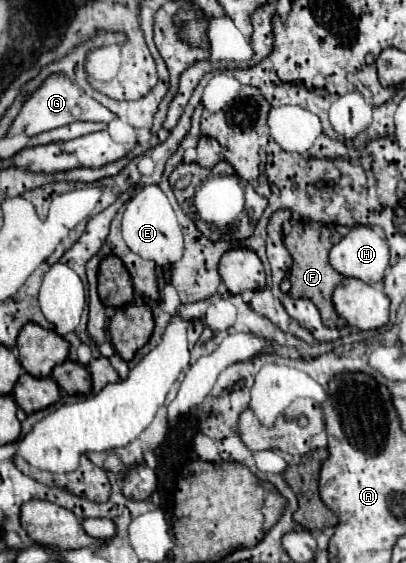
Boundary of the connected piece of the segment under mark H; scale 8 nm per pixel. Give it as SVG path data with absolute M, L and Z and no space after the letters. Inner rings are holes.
M353 226L351 232L331 248L331 266L341 276L379 284L389 266L389 246L369 226Z

